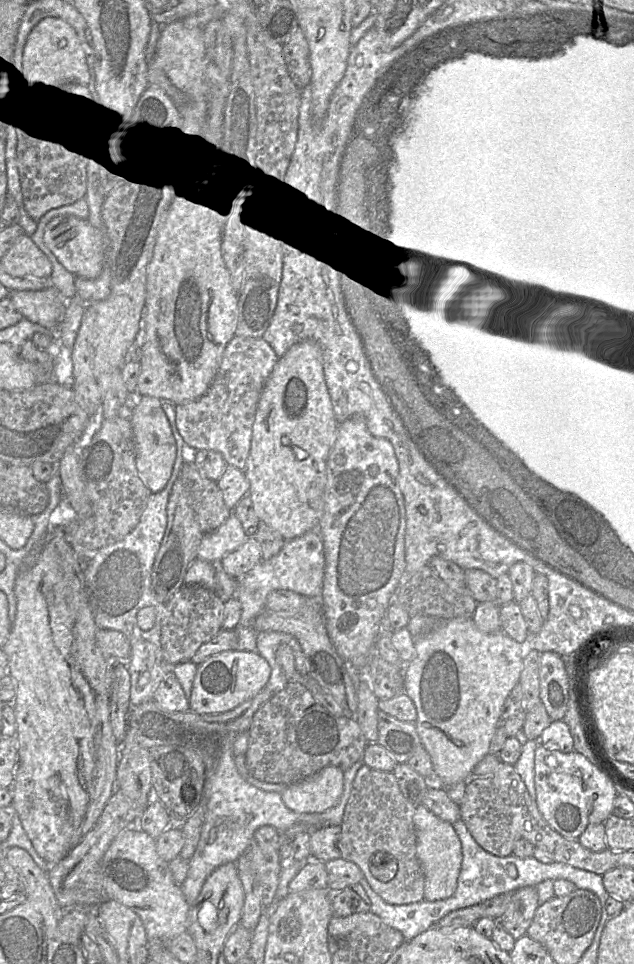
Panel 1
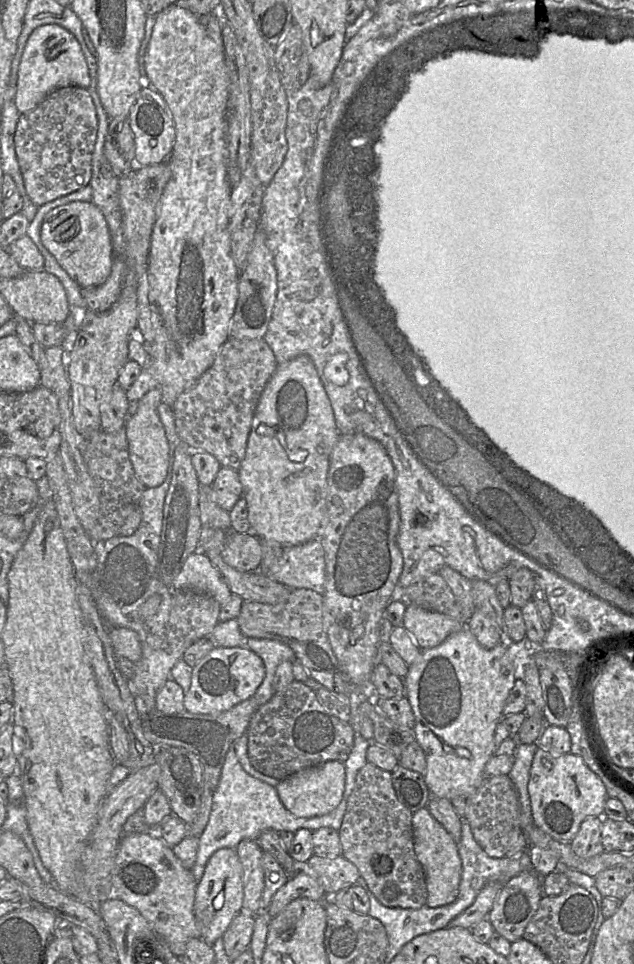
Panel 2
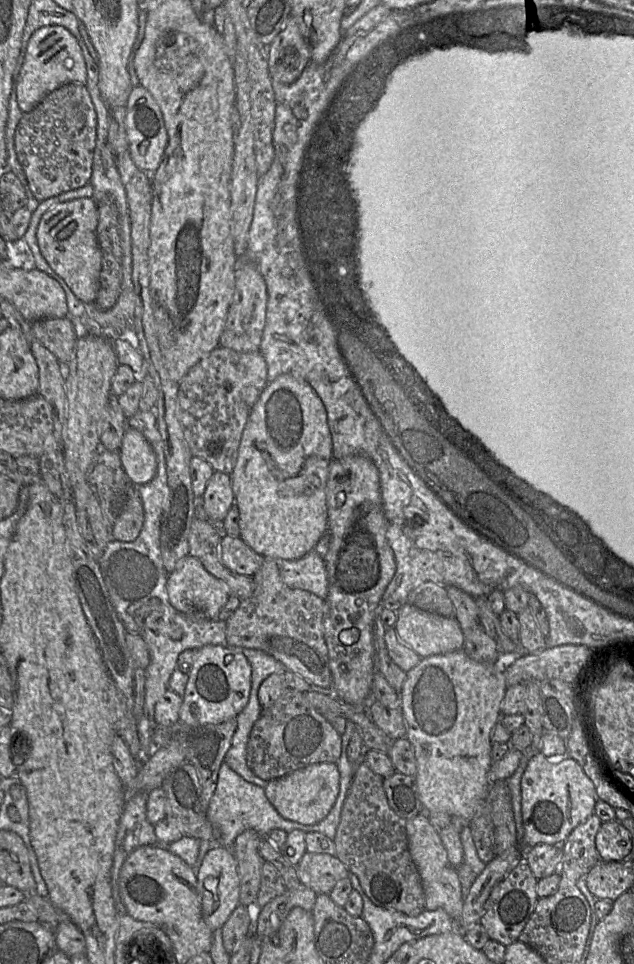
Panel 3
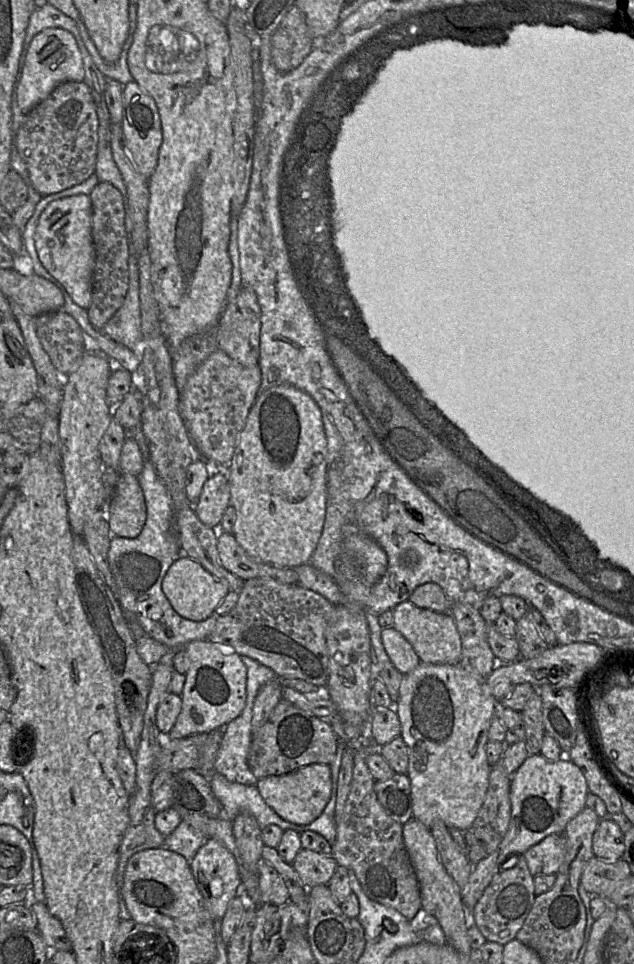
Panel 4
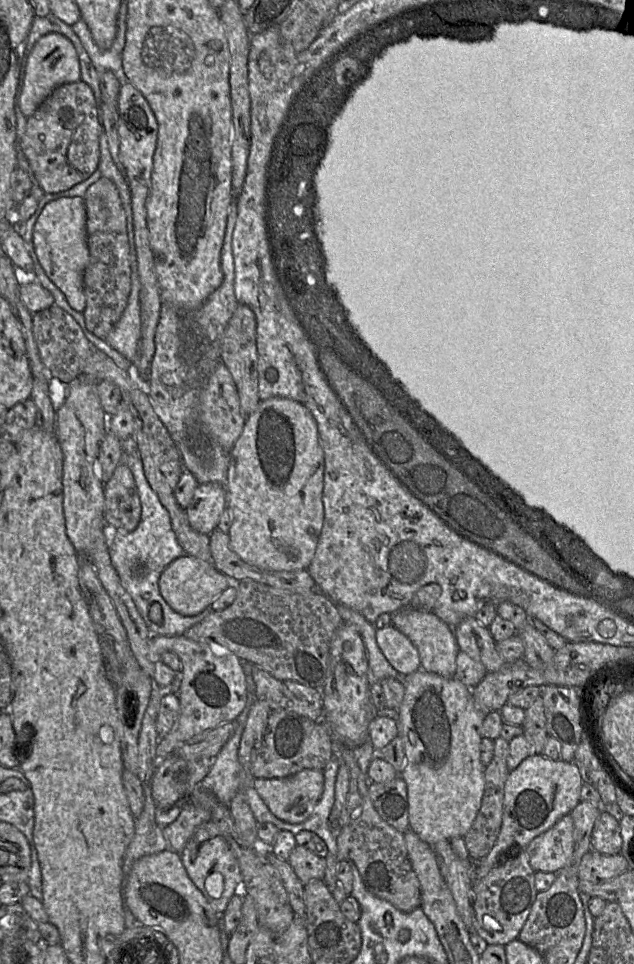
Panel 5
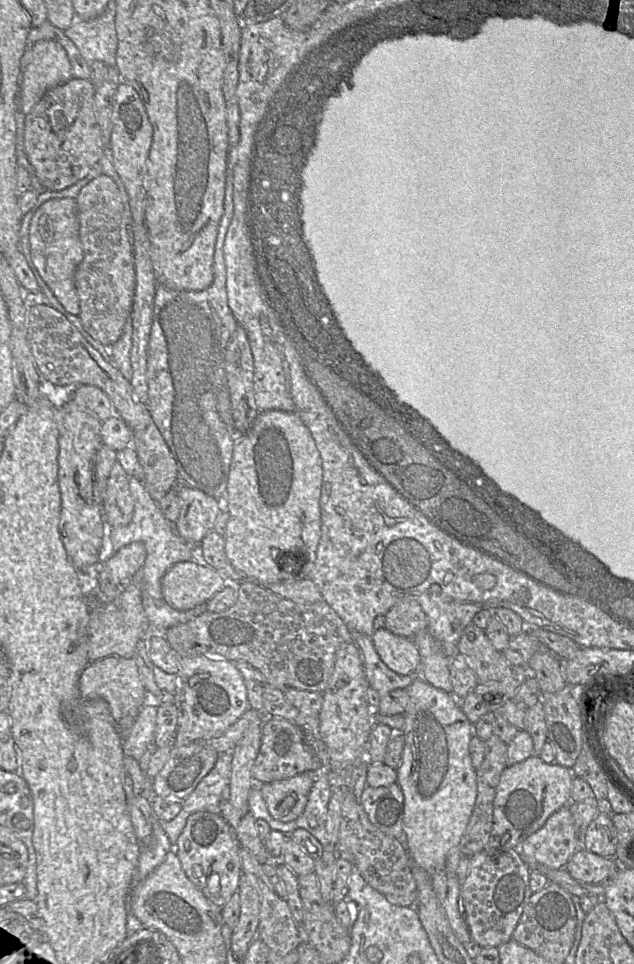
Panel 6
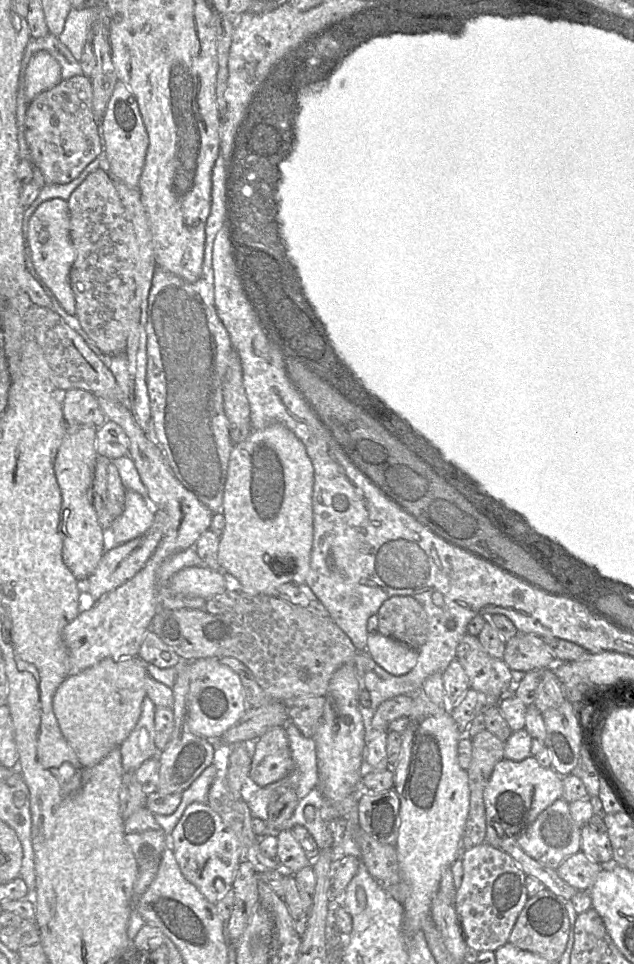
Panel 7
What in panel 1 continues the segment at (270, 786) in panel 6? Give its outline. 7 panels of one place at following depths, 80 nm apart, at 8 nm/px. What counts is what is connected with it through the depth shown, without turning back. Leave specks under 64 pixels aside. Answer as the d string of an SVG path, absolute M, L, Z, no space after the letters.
M327 766L290 784L281 793L287 808L297 813L322 813L335 806L343 793L344 771Z

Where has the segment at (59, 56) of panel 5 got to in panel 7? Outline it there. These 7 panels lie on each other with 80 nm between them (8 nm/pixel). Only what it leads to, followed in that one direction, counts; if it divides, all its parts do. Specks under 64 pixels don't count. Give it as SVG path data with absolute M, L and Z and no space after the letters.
M46 51L33 55L25 72L25 98L27 105L39 94L56 86L62 80L58 61Z

